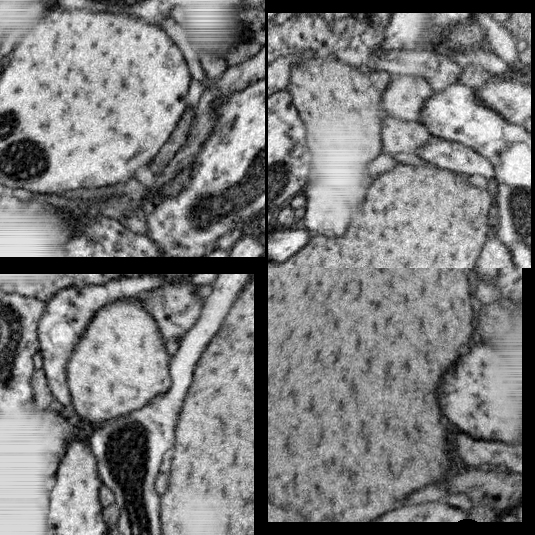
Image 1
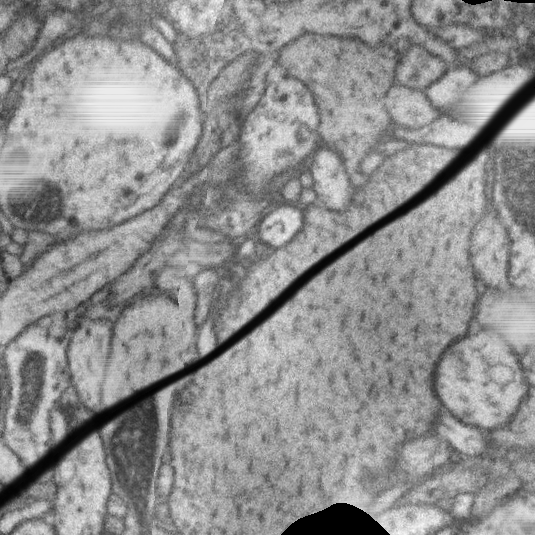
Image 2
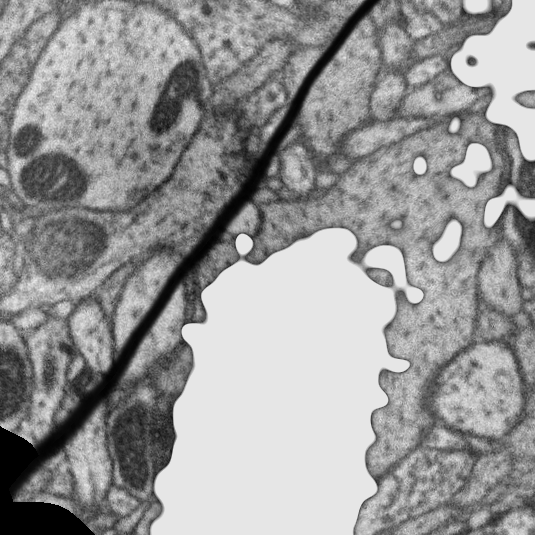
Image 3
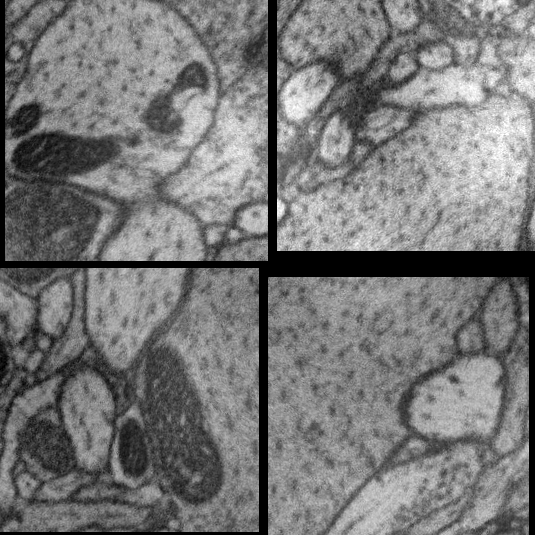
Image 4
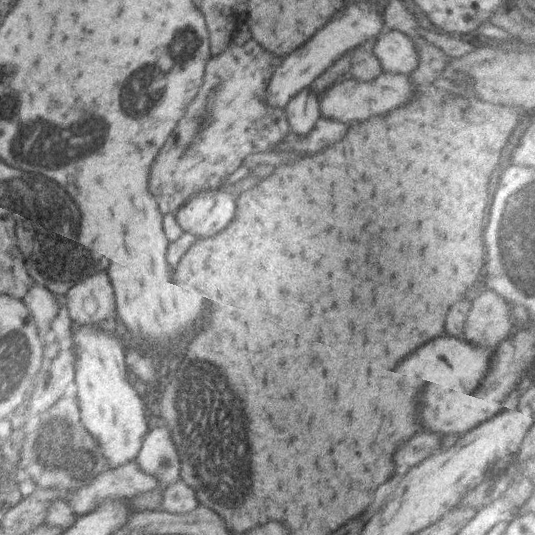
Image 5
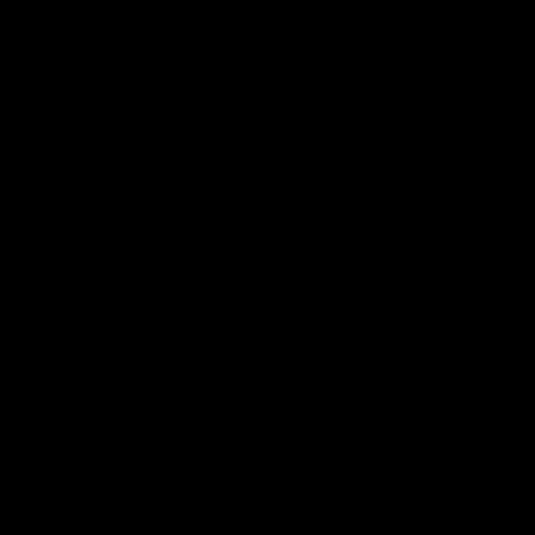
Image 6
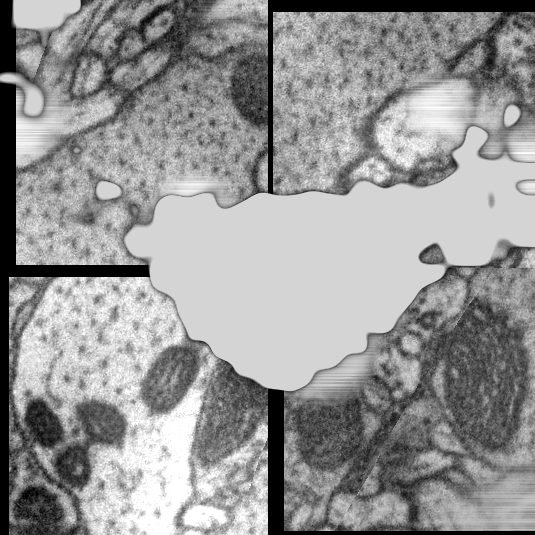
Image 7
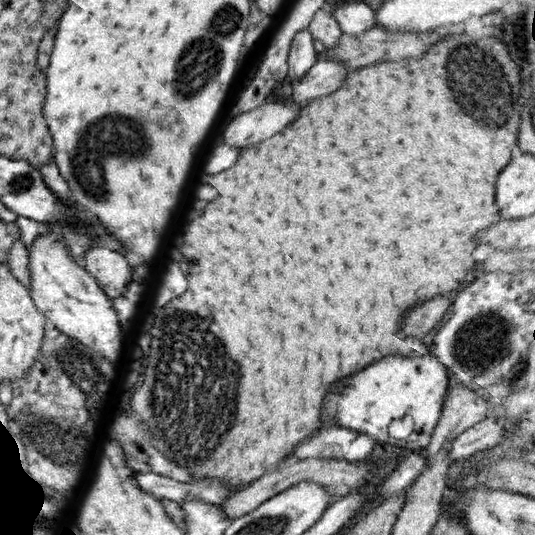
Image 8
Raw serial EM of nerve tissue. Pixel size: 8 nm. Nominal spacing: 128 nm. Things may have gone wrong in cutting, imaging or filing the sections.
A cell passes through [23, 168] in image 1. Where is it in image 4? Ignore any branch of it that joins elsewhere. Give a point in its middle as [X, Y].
[114, 92]

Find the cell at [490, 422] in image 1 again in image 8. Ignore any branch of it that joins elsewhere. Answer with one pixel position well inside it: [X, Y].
[416, 387]

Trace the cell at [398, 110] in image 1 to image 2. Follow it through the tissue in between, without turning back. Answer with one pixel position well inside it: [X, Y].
[417, 69]

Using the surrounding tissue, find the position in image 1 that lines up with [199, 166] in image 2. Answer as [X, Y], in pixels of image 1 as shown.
[195, 128]

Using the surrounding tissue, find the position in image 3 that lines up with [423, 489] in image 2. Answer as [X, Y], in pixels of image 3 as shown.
[435, 508]

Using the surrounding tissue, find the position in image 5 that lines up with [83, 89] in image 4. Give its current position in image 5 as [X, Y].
[53, 77]

